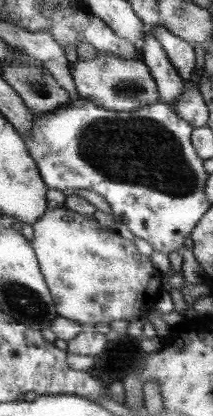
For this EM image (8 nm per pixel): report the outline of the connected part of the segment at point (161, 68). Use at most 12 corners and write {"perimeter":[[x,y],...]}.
{"perimeter":[[146,30],[141,50],[161,101],[173,106],[187,81]]}

